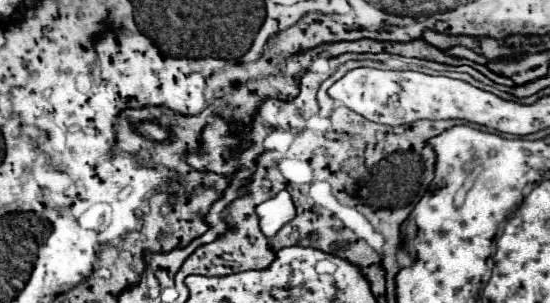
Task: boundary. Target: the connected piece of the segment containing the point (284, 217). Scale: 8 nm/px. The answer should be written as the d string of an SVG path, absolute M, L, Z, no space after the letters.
M280 191L276 197L258 205L256 213L260 217L260 229L264 235L278 233L278 229L294 219L294 203L290 199L290 193Z

